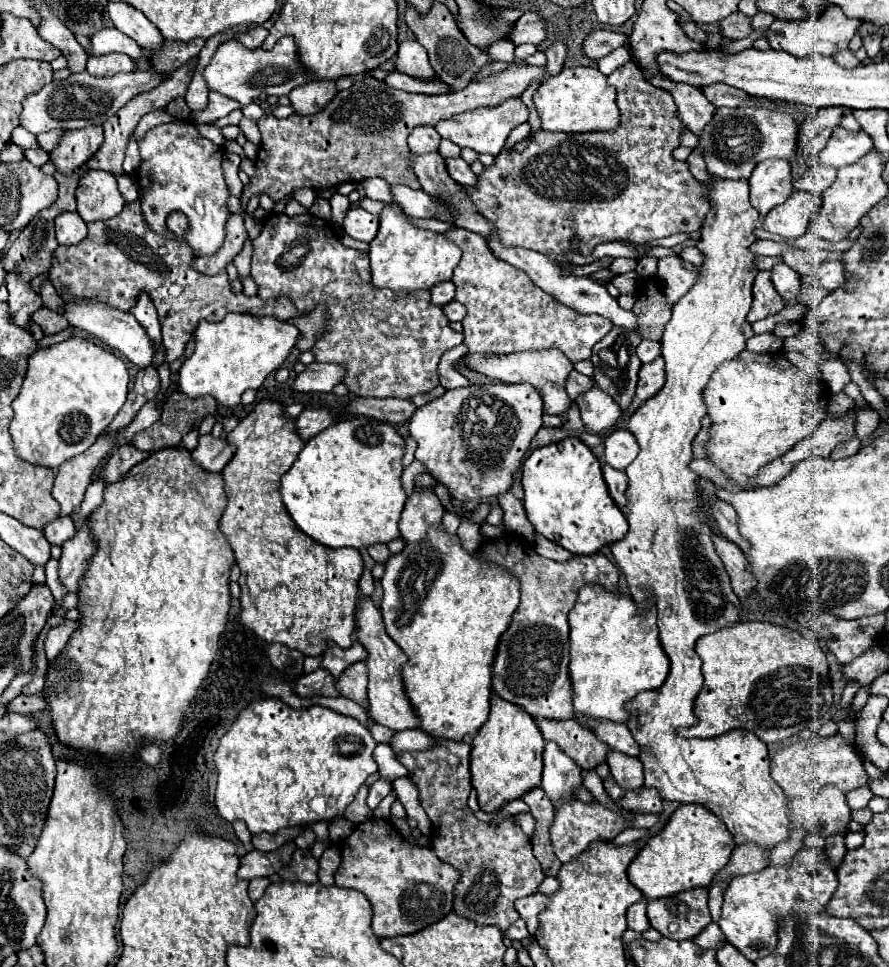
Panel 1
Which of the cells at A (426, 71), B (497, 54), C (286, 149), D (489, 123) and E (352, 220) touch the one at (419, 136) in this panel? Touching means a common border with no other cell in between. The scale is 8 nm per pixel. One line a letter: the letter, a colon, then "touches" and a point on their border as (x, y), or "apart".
A: apart
B: apart
C: touches (411, 132)
D: touches (437, 132)
E: apart

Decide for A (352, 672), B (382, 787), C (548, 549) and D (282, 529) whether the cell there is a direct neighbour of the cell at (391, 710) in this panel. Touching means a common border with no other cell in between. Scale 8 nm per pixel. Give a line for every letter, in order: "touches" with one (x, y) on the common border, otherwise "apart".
A: touches (367, 679)
B: apart
C: apart
D: touches (354, 622)

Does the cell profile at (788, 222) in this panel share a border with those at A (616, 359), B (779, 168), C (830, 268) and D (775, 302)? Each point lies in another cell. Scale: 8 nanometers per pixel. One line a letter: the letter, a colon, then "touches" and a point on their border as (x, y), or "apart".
A: apart
B: touches (779, 204)
C: apart
D: apart

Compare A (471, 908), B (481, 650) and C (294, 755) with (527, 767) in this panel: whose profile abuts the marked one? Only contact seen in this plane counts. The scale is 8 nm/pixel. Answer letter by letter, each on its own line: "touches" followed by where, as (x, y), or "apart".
A: touches (469, 765)
B: touches (486, 719)
C: apart

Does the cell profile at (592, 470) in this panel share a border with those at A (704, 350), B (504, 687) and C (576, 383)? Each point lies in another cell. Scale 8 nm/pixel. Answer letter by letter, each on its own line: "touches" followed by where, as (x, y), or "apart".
A: touches (625, 532)
B: touches (586, 554)
C: apart

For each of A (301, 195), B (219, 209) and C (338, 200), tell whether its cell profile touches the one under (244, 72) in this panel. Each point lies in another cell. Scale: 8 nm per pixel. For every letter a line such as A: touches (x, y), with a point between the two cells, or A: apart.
A: apart
B: apart
C: apart

